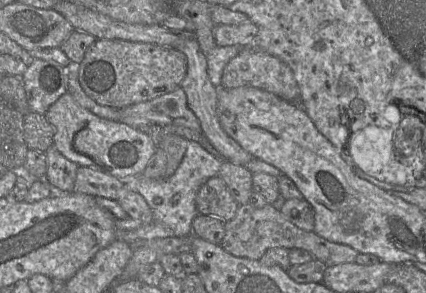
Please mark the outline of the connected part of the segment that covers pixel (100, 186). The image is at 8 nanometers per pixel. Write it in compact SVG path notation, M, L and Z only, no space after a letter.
M78 166L73 191L117 201L125 187L124 181L117 177L90 167Z

